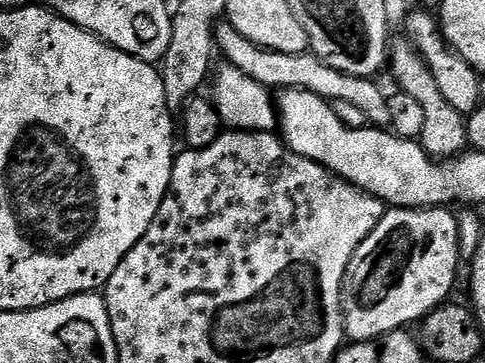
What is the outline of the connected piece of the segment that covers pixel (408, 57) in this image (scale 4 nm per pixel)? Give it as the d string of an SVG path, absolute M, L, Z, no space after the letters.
M394 37L389 48L388 69L393 69L393 78L397 81L396 89L402 94L412 96L423 108L423 132L419 139L421 146L430 158L444 160L454 157L466 149L467 128L466 115L459 113L451 104L447 104L443 92L439 92L439 84L435 84L435 76L431 68L421 58L421 53L413 46L408 37Z

